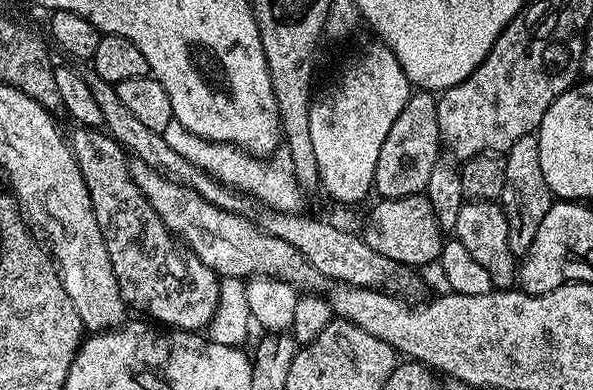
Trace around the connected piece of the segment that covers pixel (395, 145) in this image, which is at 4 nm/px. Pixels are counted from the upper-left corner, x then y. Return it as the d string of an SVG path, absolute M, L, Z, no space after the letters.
M427 90L413 91L411 98L402 106L402 114L390 126L386 142L378 153L378 166L374 170L374 192L377 197L406 198L418 196L425 191L430 172L441 159L442 141L438 130L437 97Z

